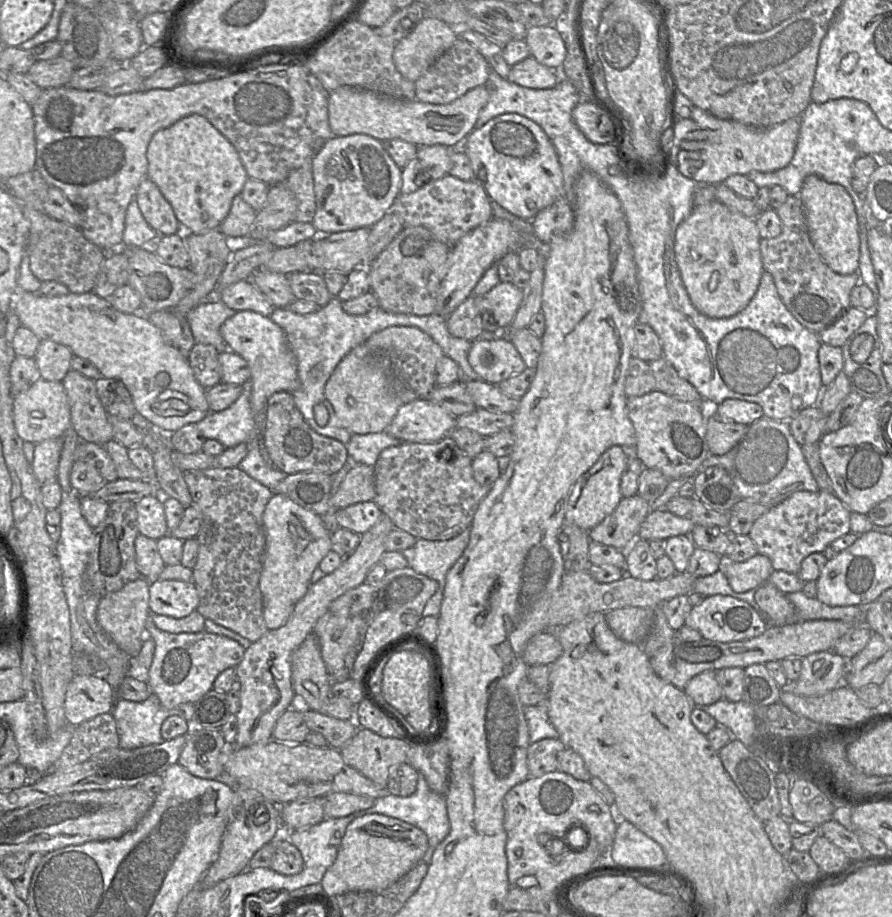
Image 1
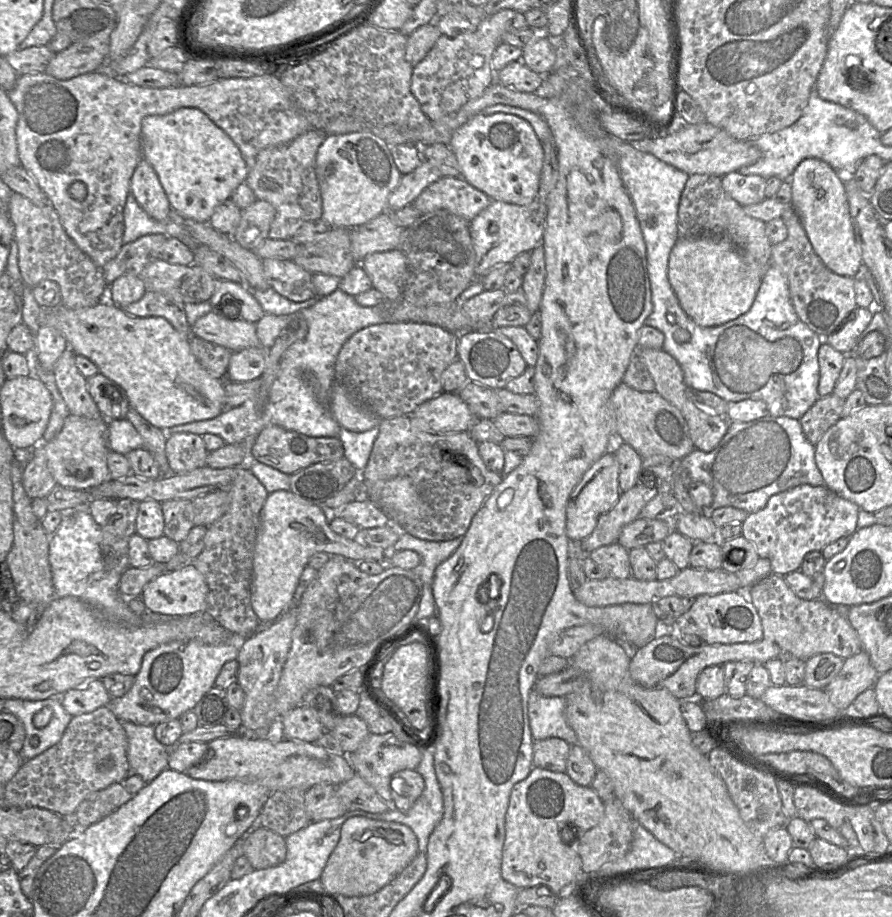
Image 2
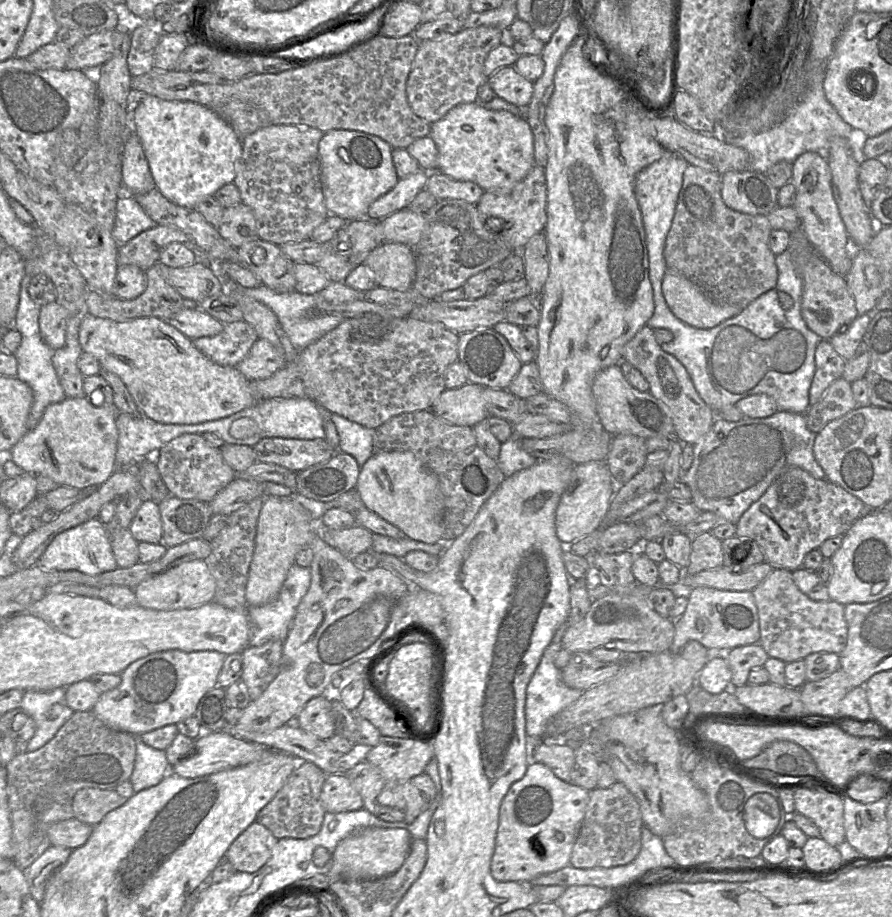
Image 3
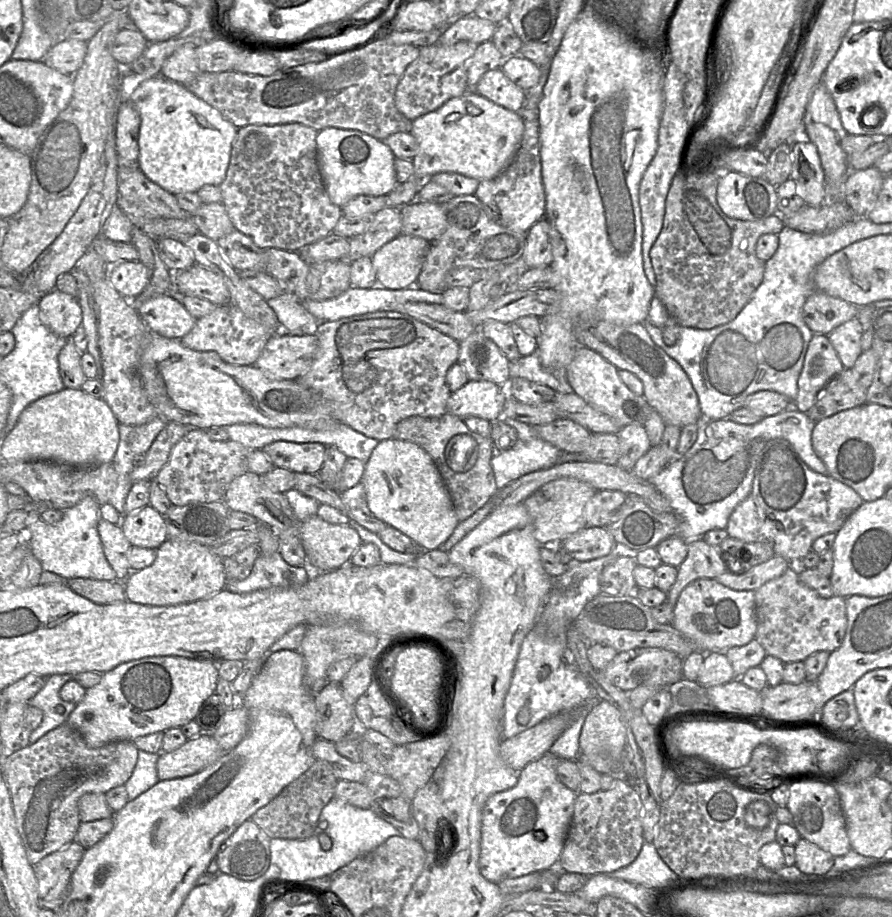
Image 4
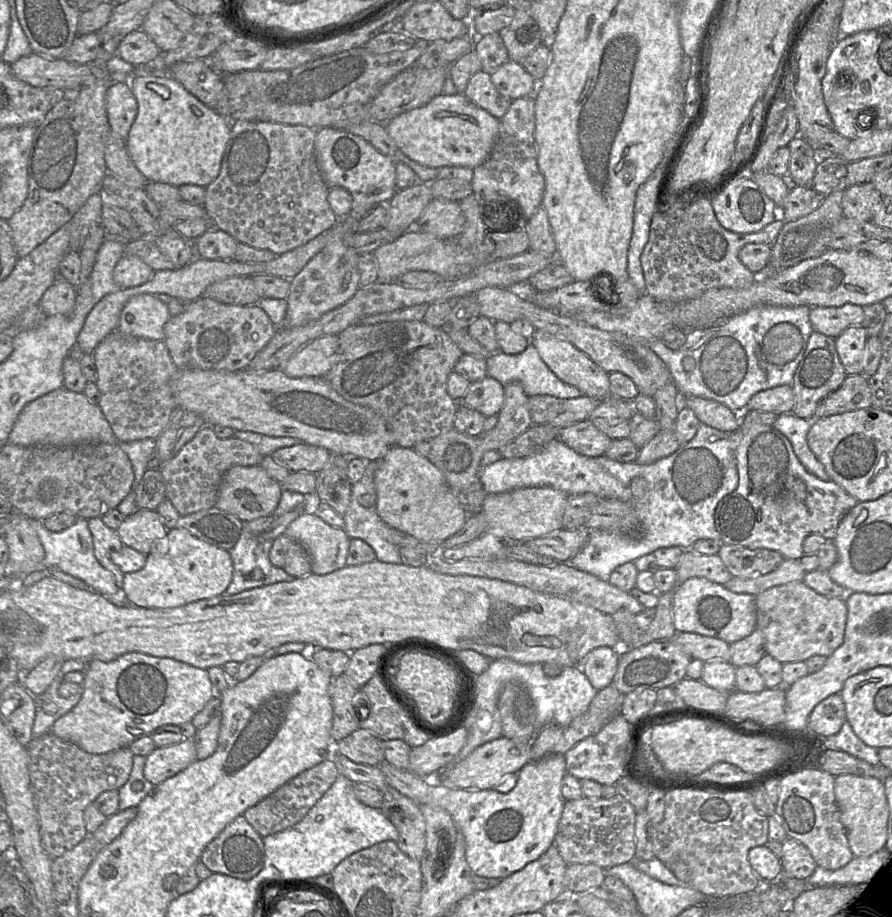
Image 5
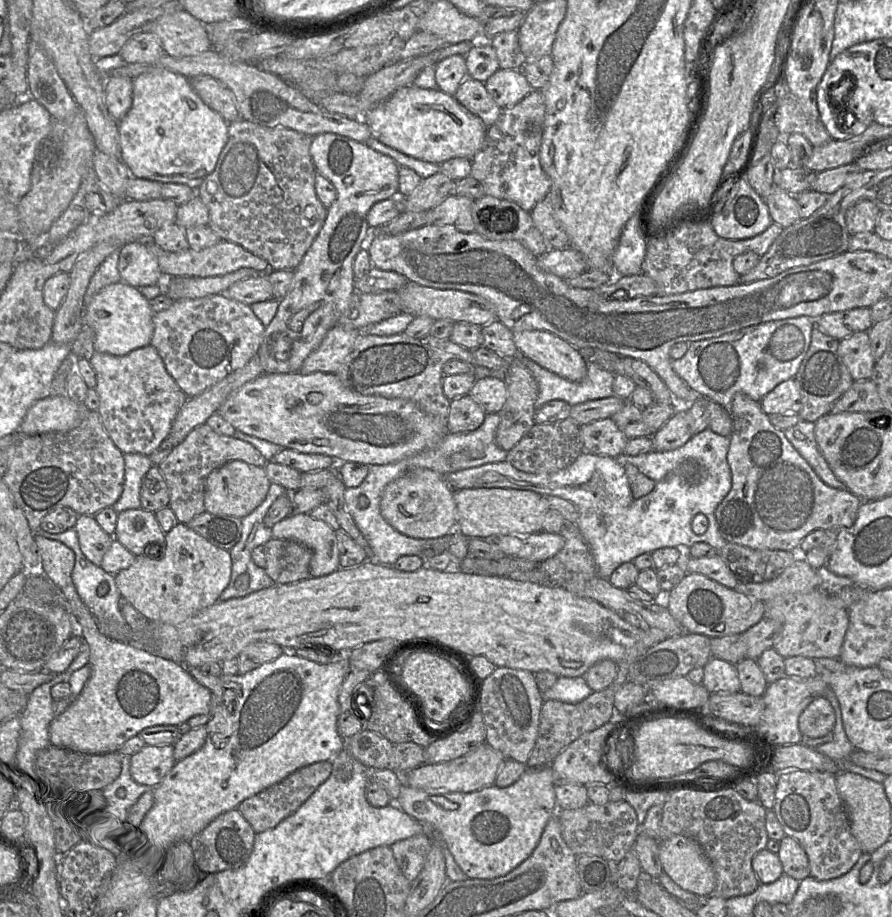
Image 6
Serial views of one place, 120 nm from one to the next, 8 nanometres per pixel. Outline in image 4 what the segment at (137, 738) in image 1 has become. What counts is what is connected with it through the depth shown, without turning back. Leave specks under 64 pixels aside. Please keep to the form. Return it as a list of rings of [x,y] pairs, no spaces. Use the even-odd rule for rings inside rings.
[[[138,749],[138,759],[131,777],[125,783],[129,801],[137,798],[160,781],[157,774],[159,753]]]

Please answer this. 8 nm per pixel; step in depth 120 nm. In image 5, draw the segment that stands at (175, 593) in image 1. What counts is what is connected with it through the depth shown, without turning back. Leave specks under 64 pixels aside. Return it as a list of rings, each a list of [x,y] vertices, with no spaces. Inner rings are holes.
[[[185,528],[168,531],[164,544],[147,555],[145,566],[124,575],[123,587],[131,605],[166,609],[224,594],[233,576],[233,562],[228,550],[212,545]]]

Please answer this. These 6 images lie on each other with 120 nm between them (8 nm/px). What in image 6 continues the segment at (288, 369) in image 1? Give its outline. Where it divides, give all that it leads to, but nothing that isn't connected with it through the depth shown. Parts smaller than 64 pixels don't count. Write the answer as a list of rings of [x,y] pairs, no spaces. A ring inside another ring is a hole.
[[[121,281],[104,287],[91,299],[86,307],[84,304],[83,326],[87,325],[94,331],[95,351],[123,356],[150,344],[154,331],[153,316],[154,312],[151,309],[150,301],[141,294],[139,288]]]

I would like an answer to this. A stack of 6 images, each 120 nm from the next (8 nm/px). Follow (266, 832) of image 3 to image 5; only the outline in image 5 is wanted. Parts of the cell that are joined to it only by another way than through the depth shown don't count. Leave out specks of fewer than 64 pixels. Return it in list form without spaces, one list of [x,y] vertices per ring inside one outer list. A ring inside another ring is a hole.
[[[240,815],[205,847],[200,861],[213,873],[249,880],[262,870],[265,863],[263,837],[249,824],[244,815]]]

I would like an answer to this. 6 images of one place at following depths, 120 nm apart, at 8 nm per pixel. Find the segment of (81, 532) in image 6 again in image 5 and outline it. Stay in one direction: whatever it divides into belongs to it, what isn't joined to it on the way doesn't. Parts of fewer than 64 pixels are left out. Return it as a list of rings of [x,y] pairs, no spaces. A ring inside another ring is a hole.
[[[100,517],[89,518],[88,527],[93,537],[94,554],[100,564],[110,571],[119,589],[123,587],[124,575],[114,563],[114,554],[124,546],[116,530],[109,528]]]

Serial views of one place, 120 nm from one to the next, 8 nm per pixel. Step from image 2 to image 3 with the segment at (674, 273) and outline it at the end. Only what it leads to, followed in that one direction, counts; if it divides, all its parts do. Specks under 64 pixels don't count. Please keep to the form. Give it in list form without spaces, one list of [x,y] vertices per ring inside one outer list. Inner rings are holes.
[[[666,270],[662,292],[673,314],[696,328],[713,328],[742,310],[711,301],[696,284],[673,270]]]

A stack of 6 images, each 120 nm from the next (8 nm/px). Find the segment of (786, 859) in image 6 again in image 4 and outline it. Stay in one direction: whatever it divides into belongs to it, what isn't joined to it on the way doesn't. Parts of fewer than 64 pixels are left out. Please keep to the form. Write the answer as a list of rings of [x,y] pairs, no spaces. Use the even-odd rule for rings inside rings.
[[[800,838],[794,846],[795,866],[807,875],[824,875],[832,869],[835,857],[816,844]]]

